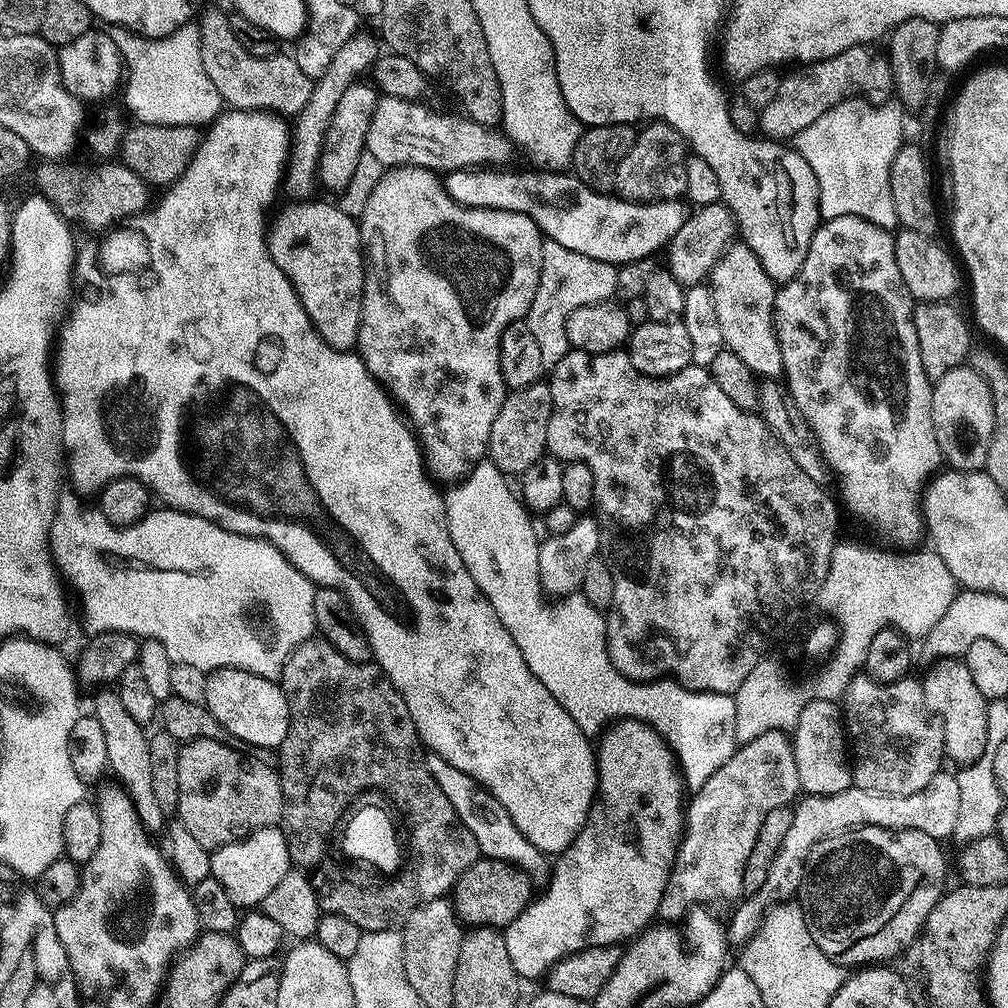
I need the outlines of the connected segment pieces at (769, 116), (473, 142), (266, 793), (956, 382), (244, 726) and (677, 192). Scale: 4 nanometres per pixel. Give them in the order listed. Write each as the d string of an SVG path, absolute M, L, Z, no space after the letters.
M859 44L842 54L834 54L825 60L805 63L797 72L785 75L778 86L778 94L770 106L759 109L759 131L769 140L791 141L810 122L818 122L826 110L838 106L844 100L851 100L863 94L875 97L875 92L884 92L893 87L892 69L883 55L875 56L871 47Z
M381 95L376 101L373 118L364 147L388 168L411 166L428 168L437 174L456 172L460 168L477 166L504 166L514 145L503 131L483 128L472 120L451 120L438 112L423 108L422 103L403 100L400 97Z
M210 738L190 740L180 744L178 754L178 806L175 815L184 823L186 830L194 834L210 850L226 846L235 840L245 840L252 832L277 827L284 818L284 799L280 785L280 773L264 760L247 756L239 747L223 744Z
M961 366L942 374L942 378L932 386L932 417L934 434L938 438L941 457L948 460L958 472L978 472L986 462L986 450L990 450L990 438L994 434L994 402L986 382L971 366Z
M218 668L215 672L207 673L203 705L210 710L210 714L214 714L214 718L218 718L218 722L222 722L222 726L226 726L226 730L230 730L233 741L241 745L279 749L290 726L288 699L279 683L241 668Z
M661 120L645 123L636 133L634 146L616 168L614 188L623 199L647 202L661 198L680 198L688 188L688 168L684 165L686 145L674 126Z

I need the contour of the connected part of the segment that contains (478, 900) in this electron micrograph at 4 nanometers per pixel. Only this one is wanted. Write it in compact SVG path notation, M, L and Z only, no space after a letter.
M481 858L456 880L456 886L450 893L450 903L456 909L456 919L464 926L487 926L490 928L507 928L518 914L522 914L534 899L533 881L527 874L505 860Z

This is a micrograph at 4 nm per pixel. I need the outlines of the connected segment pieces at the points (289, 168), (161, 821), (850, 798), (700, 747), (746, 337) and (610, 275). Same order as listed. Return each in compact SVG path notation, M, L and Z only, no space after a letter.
M365 30L357 31L342 46L342 50L338 50L338 54L334 54L334 58L330 62L327 72L315 77L312 93L306 102L306 106L302 106L302 110L294 118L291 125L292 146L288 150L288 162L284 169L284 178L282 181L283 191L289 192L293 201L309 199L313 195L312 191L317 191L318 181L316 178L316 166L320 157L320 150L324 145L324 135L330 126L330 118L334 118L334 106L338 106L341 101L342 94L354 83L357 83L360 76L369 71L378 56L381 55L382 48L370 33Z
M100 690L95 693L96 701L93 702L91 711L102 725L102 731L106 738L106 758L111 775L116 775L119 787L134 802L134 810L138 810L138 818L148 829L149 833L163 829L166 824L166 814L158 806L152 790L152 778L150 775L150 746L148 745L149 733L145 725L134 722L130 713L122 706L122 698L119 691Z
M948 770L934 774L934 778L930 778L930 782L922 786L922 790L918 790L918 794L878 794L853 786L838 794L801 795L792 808L788 833L782 846L778 846L778 854L774 854L774 862L770 866L770 874L766 874L766 882L762 882L756 892L745 895L735 905L737 908L732 921L727 921L729 945L747 944L769 908L791 901L799 893L804 877L804 859L808 857L809 850L835 832L848 832L851 828L865 828L869 824L890 830L922 830L922 834L930 834L930 838L944 842L953 835L957 813L958 782L955 775L948 773Z
M490 459L479 460L474 466L474 470L470 470L470 474L463 480L453 483L449 492L443 493L444 509L446 510L446 526L450 530L450 542L454 542L454 550L458 550L458 555L462 558L462 562L466 562L466 570L470 570L470 578L474 578L474 582L478 582L478 590L482 590L482 594L486 594L486 598L490 602L490 606L494 606L494 614L498 614L498 619L502 621L502 626L506 626L506 630L510 630L510 638L514 638L514 642L518 645L518 650L522 650L522 658L526 658L526 666L530 666L530 670L534 674L534 678L538 678L538 682L542 682L542 686L546 686L546 690L550 690L550 694L554 694L554 698L558 698L558 702L562 706L562 710L566 710L566 714L570 714L570 718L574 718L574 722L578 722L581 730L589 736L595 737L606 725L618 720L619 718L627 718L630 720L643 720L649 724L658 735L663 736L669 748L672 749L677 761L678 767L684 777L684 783L689 789L695 790L701 788L706 782L706 778L710 778L710 774L714 774L714 770L719 768L726 762L730 762L730 758L736 753L738 741L736 739L736 731L734 730L734 706L735 699L729 694L718 694L717 692L692 692L689 688L682 684L676 683L671 678L662 680L646 680L638 681L626 678L613 664L610 662L610 654L608 653L608 626L606 616L601 609L590 606L586 602L586 598L582 594L573 594L563 597L563 600L556 608L556 616L552 616L552 608L546 602L546 598L540 587L540 575L538 574L538 550L540 549L540 540L536 532L532 529L533 517L527 508L524 507L519 495L510 485L509 477L505 476L502 470L498 470L498 466L494 466L494 462Z
M743 242L729 243L712 267L710 287L724 347L734 350L734 354L738 354L738 358L742 358L742 362L746 362L757 377L779 377L784 367L776 341L776 328L772 324L777 285L768 277L766 270L762 270L754 250Z
M544 240L540 281L534 302L530 302L526 322L530 326L530 334L534 334L538 346L542 346L542 362L546 366L562 362L570 350L566 338L566 318L578 310L578 306L602 304L616 296L616 270L615 264L598 262L598 258L586 258L586 254L574 254L574 250L558 246L558 242Z

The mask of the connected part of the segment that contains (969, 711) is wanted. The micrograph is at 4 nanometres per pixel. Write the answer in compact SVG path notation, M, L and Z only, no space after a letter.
M944 658L933 663L932 668L922 676L926 706L938 721L938 727L944 736L944 755L956 766L975 763L982 758L986 750L987 724L986 712L989 701L984 699L982 690L974 686L974 678L970 678L970 670L956 658Z

